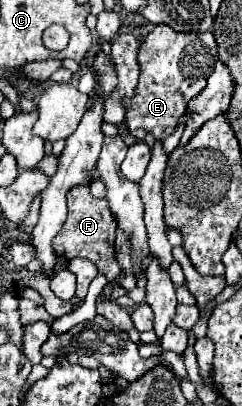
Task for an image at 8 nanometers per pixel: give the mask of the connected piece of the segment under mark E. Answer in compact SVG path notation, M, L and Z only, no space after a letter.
M158 24L146 36L138 52L140 80L134 96L130 100L122 100L128 132L138 140L146 134L152 134L154 138L170 136L186 112L186 104L204 90L208 76L214 72L214 64L218 60L216 50L218 46L212 32L180 34L166 24Z

